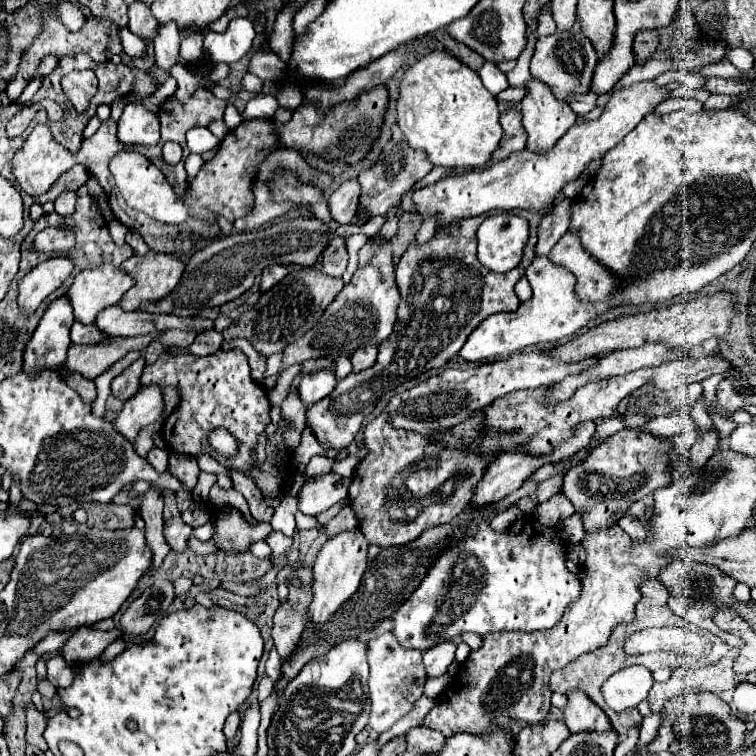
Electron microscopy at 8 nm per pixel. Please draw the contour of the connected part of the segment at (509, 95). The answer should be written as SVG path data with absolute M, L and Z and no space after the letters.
M509 87L509 89L505 89L505 91L501 91L499 95L497 95L497 99L505 99L505 101L521 101L523 97L527 95L527 91L525 89L517 89L517 87Z

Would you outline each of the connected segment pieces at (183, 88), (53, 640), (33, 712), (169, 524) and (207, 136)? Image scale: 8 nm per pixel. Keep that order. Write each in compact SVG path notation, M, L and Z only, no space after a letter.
M173 65L171 67L171 75L177 79L177 91L173 93L173 97L179 101L185 101L189 95L193 95L199 87L205 87L205 83L199 81L199 77L195 77L195 73L191 73L189 69L181 67L181 65Z
M57 633L57 635L49 635L49 637L45 637L45 641L41 641L33 651L39 655L39 657L43 657L45 653L57 653L63 645L65 645L65 641L67 641L67 637L69 637L71 633Z
M33 703L27 705L27 743L39 747L41 751L47 751L47 741L43 739L43 731L47 727L47 719L43 713L39 713Z
M171 517L165 521L165 539L171 545L171 549L177 553L185 551L185 545L187 545L187 539L191 533L193 533L193 529L189 525L185 525L181 521L181 517Z
M193 127L187 133L187 147L191 153L205 153L219 145L219 139L207 127Z

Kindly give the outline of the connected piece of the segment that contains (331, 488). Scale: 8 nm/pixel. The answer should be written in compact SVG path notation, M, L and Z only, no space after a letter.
M337 473L311 477L297 495L297 507L303 515L319 515L345 499L349 485L351 477L341 477Z

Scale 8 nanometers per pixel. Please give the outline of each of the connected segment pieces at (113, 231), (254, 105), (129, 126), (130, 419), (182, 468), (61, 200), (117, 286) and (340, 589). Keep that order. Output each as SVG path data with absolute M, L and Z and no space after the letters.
M111 219L111 223L107 227L109 227L109 235L115 239L115 243L125 245L125 235L129 229L123 223L117 223L117 219Z
M253 97L251 101L247 101L247 107L243 111L243 119L271 119L277 111L279 103L273 97Z
M127 103L117 123L117 139L123 145L157 145L159 143L159 117L143 105Z
M143 387L129 399L113 421L113 427L129 443L135 443L139 431L161 417L163 397L161 387Z
M169 453L169 467L167 467L167 471L173 477L181 479L189 487L189 491L191 491L191 487L195 487L197 477L201 473L201 469L199 469L195 459L179 459L179 455L171 455L171 453Z
M65 191L57 197L55 201L55 213L59 213L61 217L67 217L75 211L75 191Z
M105 263L95 269L83 269L75 275L65 297L73 305L75 321L91 325L103 309L117 305L131 287L133 279L129 279L129 275Z
M349 531L339 533L337 537L329 539L323 545L313 565L313 583L311 583L313 599L307 609L307 615L309 615L307 621L311 625L323 625L331 621L337 609L355 595L361 583L361 575L365 573L365 567L367 567L367 545L369 543L361 533L349 533Z

